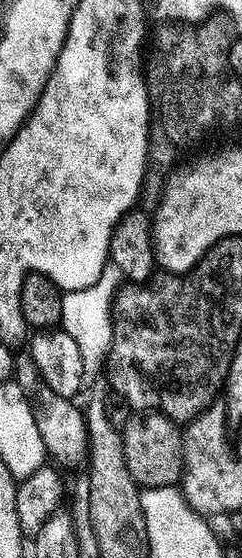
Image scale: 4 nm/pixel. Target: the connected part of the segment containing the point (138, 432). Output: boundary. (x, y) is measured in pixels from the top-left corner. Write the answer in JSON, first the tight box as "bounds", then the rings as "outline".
{"bounds":[122,411,184,488],"outline":[[[161,411],[129,414],[122,429],[126,467],[141,488],[176,487],[184,478],[184,436],[173,419]]]}

